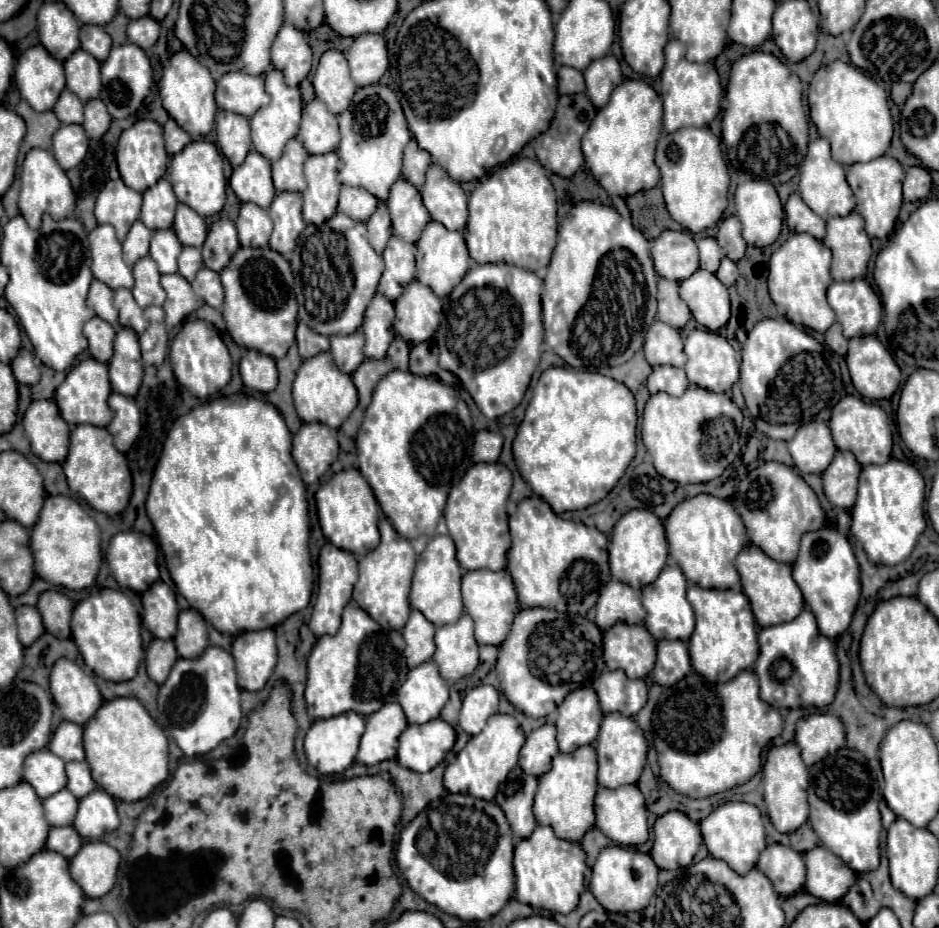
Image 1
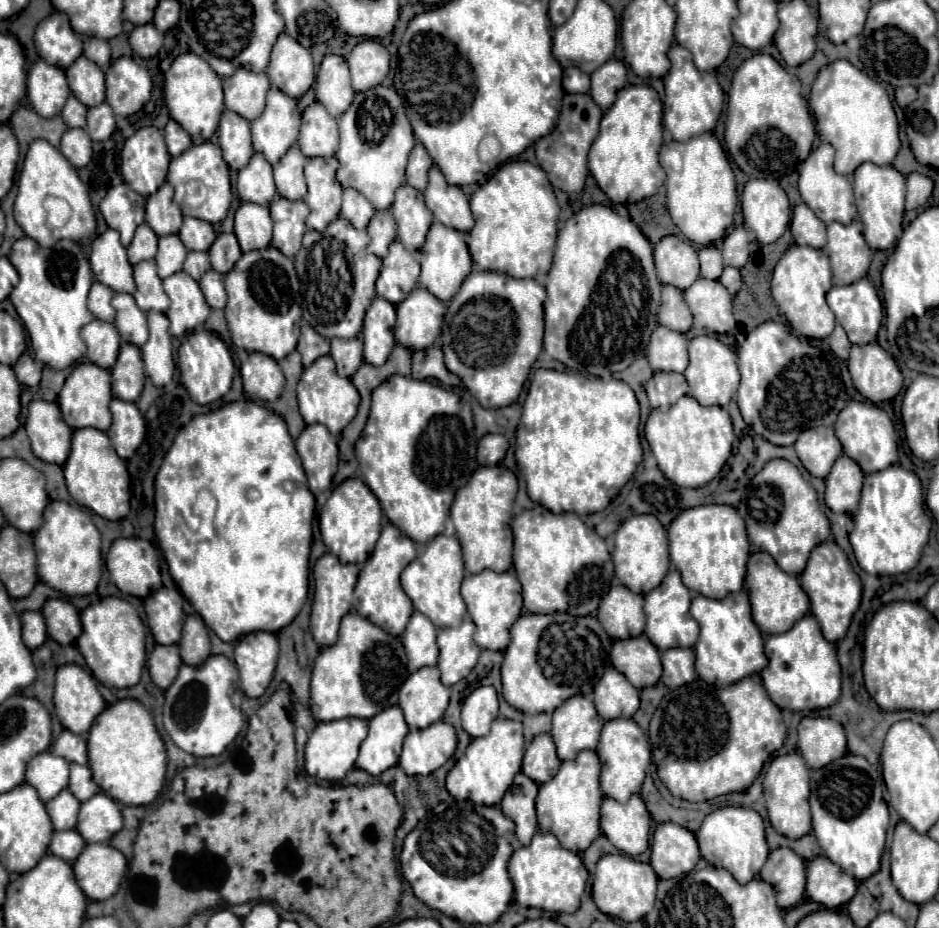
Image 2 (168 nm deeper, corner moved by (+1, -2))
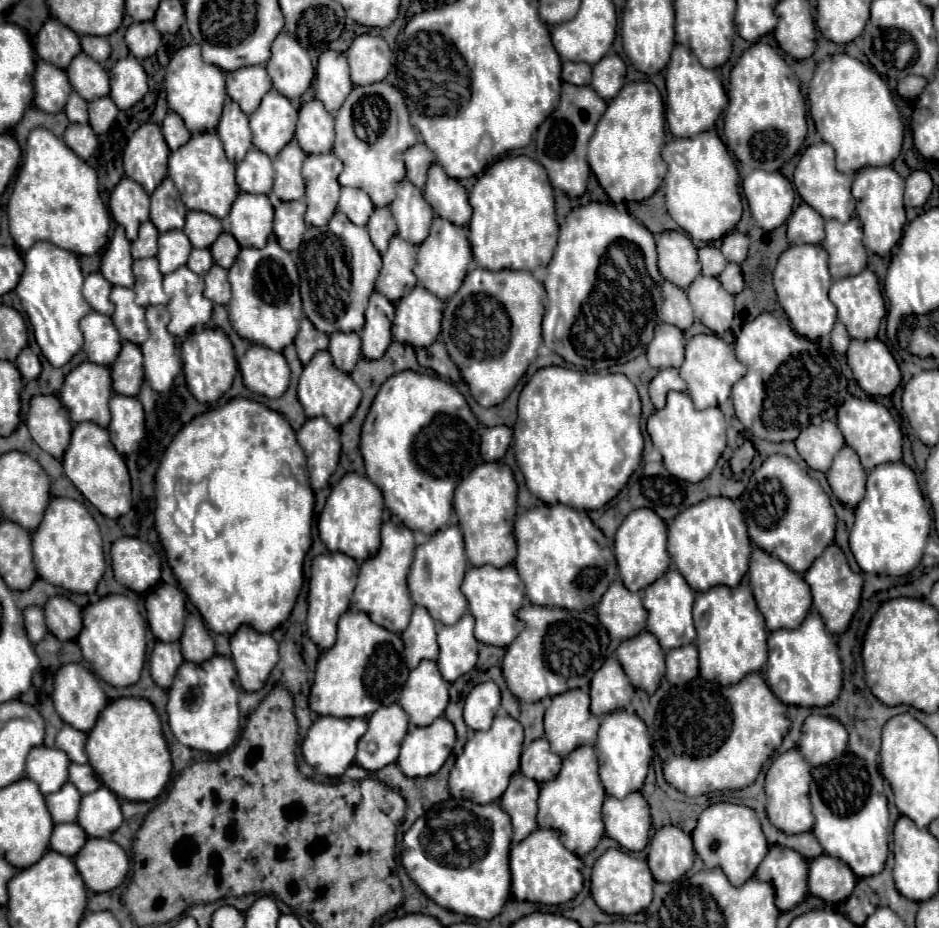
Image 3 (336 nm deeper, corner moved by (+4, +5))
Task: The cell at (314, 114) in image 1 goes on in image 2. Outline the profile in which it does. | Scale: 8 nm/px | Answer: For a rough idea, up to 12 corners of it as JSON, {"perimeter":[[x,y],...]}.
{"perimeter":[[313,103],[297,145],[305,157],[333,157],[337,121]]}

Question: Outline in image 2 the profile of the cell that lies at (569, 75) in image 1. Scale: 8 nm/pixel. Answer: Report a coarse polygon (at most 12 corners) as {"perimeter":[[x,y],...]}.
{"perimeter":[[579,67],[563,71],[567,93],[589,93],[589,75]]}

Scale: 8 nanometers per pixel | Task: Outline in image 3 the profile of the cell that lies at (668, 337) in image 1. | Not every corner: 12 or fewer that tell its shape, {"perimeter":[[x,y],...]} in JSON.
{"perimeter":[[658,324],[646,356],[654,368],[680,368],[684,332]]}

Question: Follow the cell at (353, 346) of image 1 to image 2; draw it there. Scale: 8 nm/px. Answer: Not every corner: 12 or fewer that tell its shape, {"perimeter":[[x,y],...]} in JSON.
{"perimeter":[[361,337],[333,339],[331,357],[341,377],[363,363]]}

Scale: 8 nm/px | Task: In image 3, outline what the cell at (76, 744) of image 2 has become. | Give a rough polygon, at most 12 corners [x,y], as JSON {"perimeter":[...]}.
{"perimeter":[[64,724],[56,748],[78,764],[88,762],[86,732]]}

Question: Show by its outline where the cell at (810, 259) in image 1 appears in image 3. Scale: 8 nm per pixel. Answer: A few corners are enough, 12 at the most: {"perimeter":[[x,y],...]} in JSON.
{"perimeter":[[788,246],[774,290],[792,328],[830,334],[836,308],[822,246]]}

